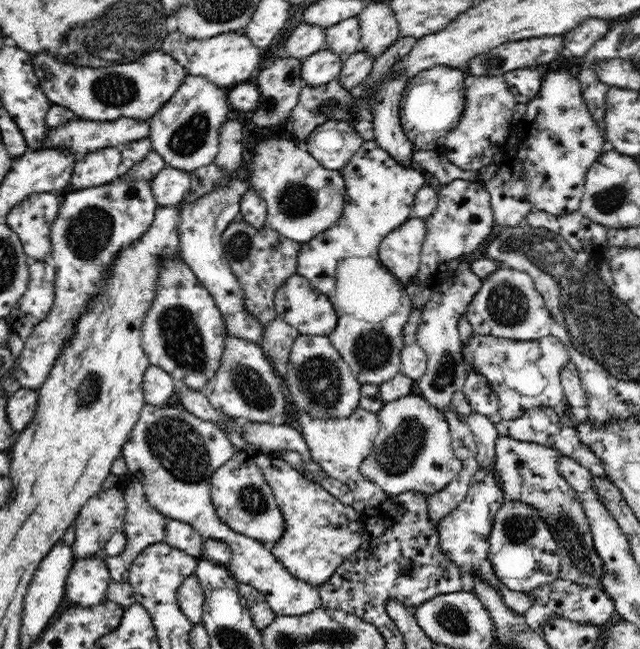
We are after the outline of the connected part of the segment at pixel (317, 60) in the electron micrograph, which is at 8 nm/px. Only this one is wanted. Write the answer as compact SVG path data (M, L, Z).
M328 48L314 52L303 60L302 80L314 87L337 80L343 67L343 57Z

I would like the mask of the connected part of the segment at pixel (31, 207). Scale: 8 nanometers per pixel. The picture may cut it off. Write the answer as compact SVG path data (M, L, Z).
M32 193L7 214L5 223L19 236L30 261L50 261L50 228L60 205L54 193Z

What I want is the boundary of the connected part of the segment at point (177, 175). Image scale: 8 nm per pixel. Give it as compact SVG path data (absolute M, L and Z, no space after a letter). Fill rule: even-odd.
M164 166L149 183L156 204L160 207L177 205L188 197L191 190L190 173L170 166Z

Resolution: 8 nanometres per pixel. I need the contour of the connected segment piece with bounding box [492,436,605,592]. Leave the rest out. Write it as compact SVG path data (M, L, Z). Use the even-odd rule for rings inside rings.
M499 436L495 444L495 463L492 469L498 478L499 486L502 486L505 500L522 500L534 506L554 531L561 555L559 579L578 585L590 585L605 592L601 588L604 567L601 556L598 556L595 549L593 534L580 497L558 471L557 460L561 455L558 449L540 443L520 442Z

